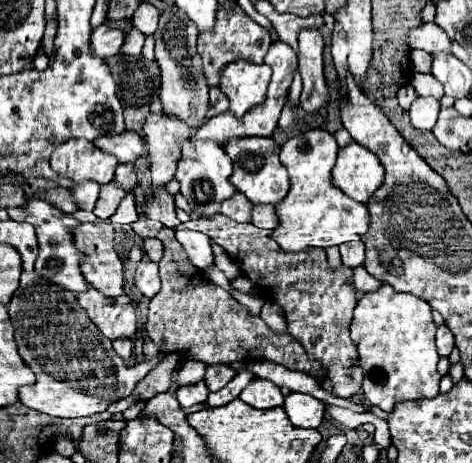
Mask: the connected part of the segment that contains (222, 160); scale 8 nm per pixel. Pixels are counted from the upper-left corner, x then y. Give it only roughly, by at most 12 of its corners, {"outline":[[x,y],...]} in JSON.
{"outline":[[182,142],[176,180],[198,216],[236,192],[216,142]]}

